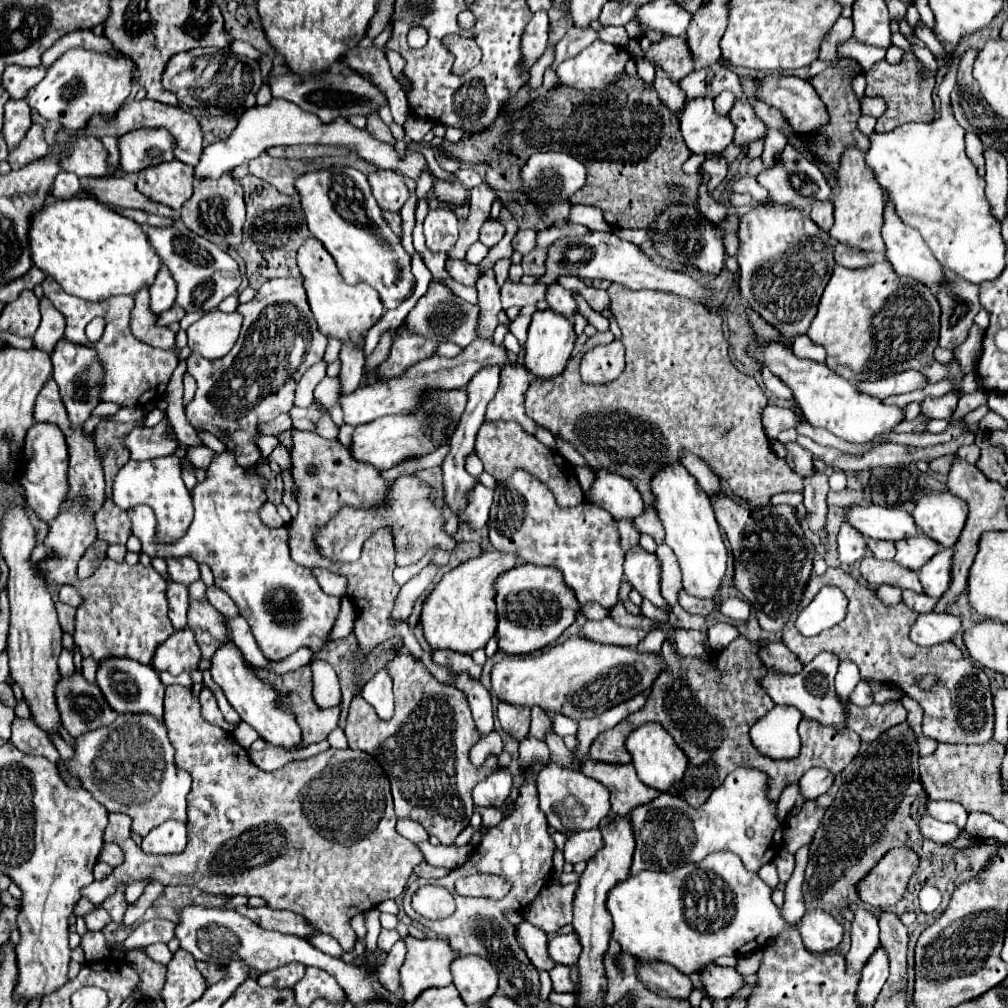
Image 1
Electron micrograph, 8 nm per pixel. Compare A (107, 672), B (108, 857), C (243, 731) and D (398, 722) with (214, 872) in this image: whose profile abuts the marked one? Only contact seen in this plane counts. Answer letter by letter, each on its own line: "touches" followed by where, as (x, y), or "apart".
A: touches (163, 701)
B: touches (121, 848)
C: touches (238, 742)
D: touches (384, 773)

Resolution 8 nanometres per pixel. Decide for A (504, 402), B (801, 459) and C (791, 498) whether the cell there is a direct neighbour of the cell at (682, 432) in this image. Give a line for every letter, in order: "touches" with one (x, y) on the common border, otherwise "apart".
A: touches (524, 406)
B: touches (792, 468)
C: touches (784, 492)

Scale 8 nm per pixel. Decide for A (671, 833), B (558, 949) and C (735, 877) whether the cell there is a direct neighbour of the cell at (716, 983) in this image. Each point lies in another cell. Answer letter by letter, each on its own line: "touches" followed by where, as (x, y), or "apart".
A: apart
B: apart
C: touches (706, 966)

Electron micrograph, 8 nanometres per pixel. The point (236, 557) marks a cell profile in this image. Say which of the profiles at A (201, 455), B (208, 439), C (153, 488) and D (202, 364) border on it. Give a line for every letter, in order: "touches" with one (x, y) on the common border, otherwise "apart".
A: touches (209, 461)
B: touches (222, 450)
C: touches (156, 521)
D: touches (235, 457)

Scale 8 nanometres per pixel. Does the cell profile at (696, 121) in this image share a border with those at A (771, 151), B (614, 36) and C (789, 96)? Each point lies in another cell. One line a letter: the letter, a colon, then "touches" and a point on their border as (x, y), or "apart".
A: apart
B: apart
C: apart

